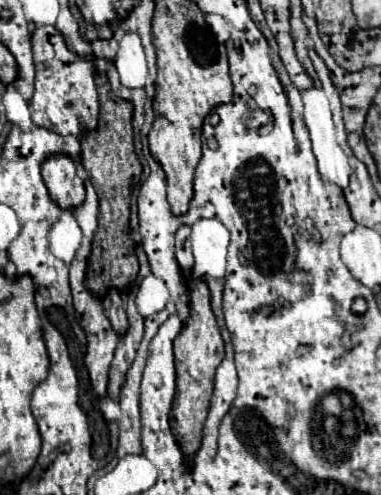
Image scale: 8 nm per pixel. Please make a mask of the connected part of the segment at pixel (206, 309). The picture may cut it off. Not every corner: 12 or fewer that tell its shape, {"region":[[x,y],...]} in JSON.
{"region":[[203,280],[175,338],[169,423],[193,466],[225,356]]}

